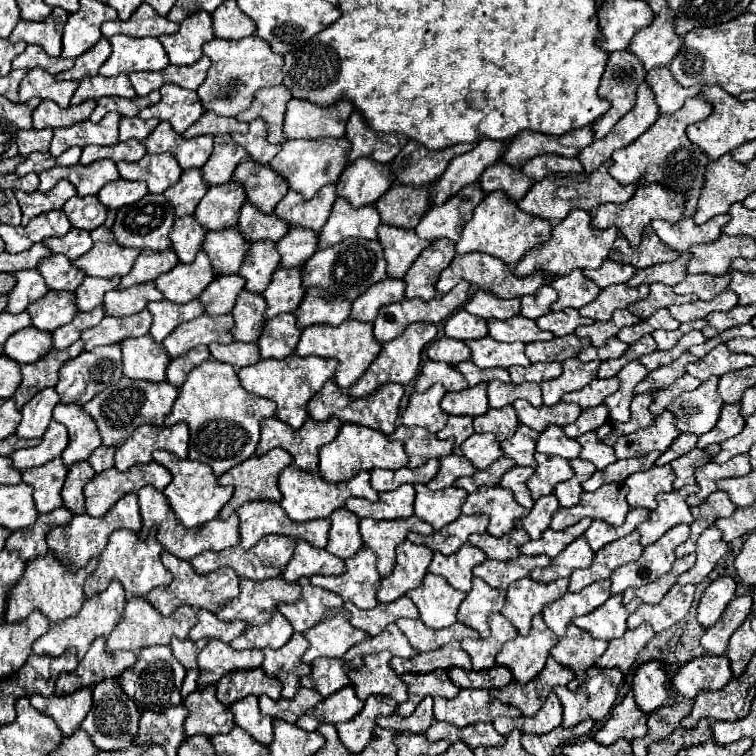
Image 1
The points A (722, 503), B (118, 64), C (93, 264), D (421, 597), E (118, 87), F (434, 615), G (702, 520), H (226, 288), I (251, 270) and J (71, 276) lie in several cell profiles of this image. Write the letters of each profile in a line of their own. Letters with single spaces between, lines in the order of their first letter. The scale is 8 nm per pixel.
A G
B
C
D F
E
H
I
J

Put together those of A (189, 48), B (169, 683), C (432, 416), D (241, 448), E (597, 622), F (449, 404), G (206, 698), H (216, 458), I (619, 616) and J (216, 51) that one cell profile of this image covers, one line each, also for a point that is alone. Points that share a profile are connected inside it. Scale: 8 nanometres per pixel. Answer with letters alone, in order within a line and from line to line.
A
B
C
D H
E I
F
G
J

